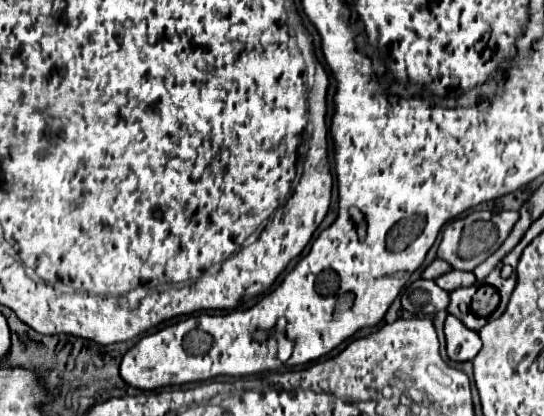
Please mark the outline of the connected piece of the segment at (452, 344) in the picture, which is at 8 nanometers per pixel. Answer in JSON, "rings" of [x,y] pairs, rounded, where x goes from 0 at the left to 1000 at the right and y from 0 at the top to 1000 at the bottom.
{"rings":[[[827,757],[820,762],[816,805],[820,805],[820,849],[827,868],[846,868],[846,873],[868,868],[886,834],[879,800],[857,791],[849,772]]]}

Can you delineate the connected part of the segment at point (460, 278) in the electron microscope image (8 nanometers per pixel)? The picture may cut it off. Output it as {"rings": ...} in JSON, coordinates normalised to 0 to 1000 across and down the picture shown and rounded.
{"rings":[[[835,647],[816,656],[816,661],[809,661],[801,671],[801,685],[809,695],[824,700],[824,704],[835,700],[835,695],[846,695],[846,690],[864,690],[871,680],[875,680],[875,666],[868,656],[860,656],[860,651],[835,651]]]}

